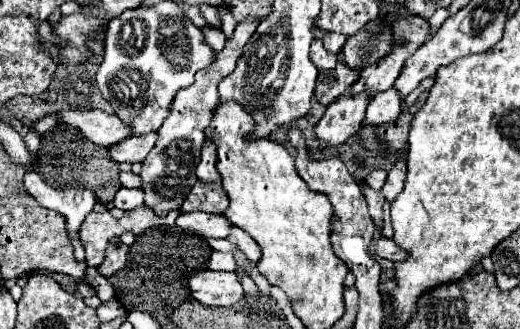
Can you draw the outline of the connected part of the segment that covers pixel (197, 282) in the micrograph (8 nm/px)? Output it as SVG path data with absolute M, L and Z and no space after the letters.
M201 270L189 278L189 294L193 300L205 306L231 306L241 302L243 286L235 272L213 272Z

